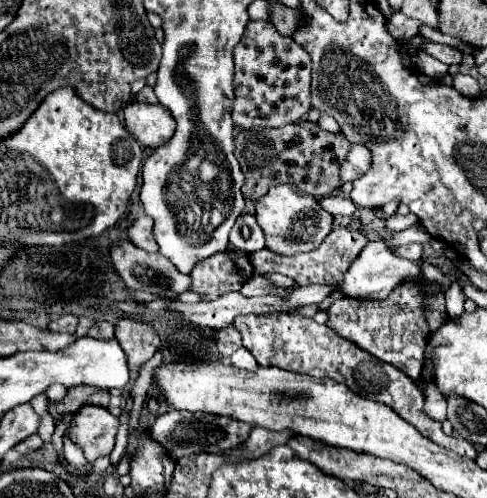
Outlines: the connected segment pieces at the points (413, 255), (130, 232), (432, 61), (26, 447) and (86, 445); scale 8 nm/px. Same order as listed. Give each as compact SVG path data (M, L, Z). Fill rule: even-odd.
M407 244L407 246L397 248L393 254L409 258L409 260L419 260L419 258L423 258L423 246L421 244Z
M139 216L129 228L127 228L127 236L129 240L137 246L143 248L147 252L157 252L157 244L153 242L153 220L149 216Z
M417 50L417 58L415 64L419 66L419 70L427 76L445 76L449 72L449 66L439 62L437 58L433 58L431 54L427 54L425 50Z
M33 434L33 436L25 438L23 442L19 442L19 444L15 446L15 450L17 450L17 452L31 452L31 450L39 450L41 446L43 446L43 440L41 440L37 434Z
M83 406L69 426L69 436L77 442L89 462L111 454L119 418L101 406Z

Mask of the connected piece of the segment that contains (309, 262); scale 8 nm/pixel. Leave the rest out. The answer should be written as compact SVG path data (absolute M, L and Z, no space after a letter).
M343 226L333 228L333 232L321 242L319 248L311 250L311 252L303 252L303 254L295 254L295 256L283 256L283 254L275 254L267 248L257 250L251 254L251 262L255 266L257 274L269 274L269 272L279 272L285 274L289 278L293 278L299 286L309 286L309 284L333 284L341 280L341 274L345 274L345 270L351 266L353 258L357 258L357 254L361 252L361 248L367 244L369 240L365 238L363 232L359 230L349 230Z

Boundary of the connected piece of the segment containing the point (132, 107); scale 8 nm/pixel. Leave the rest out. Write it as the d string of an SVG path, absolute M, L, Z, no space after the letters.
M133 100L123 110L127 130L151 150L163 146L173 136L173 116L161 104L145 104Z

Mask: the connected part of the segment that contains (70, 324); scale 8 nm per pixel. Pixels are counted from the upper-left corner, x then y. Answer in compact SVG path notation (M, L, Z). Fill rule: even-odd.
M69 314L69 316L61 316L61 318L53 320L53 322L49 322L49 324L47 324L47 328L49 328L51 332L69 332L69 334L73 334L73 332L75 332L75 326L77 326L77 322L79 322L79 318Z

